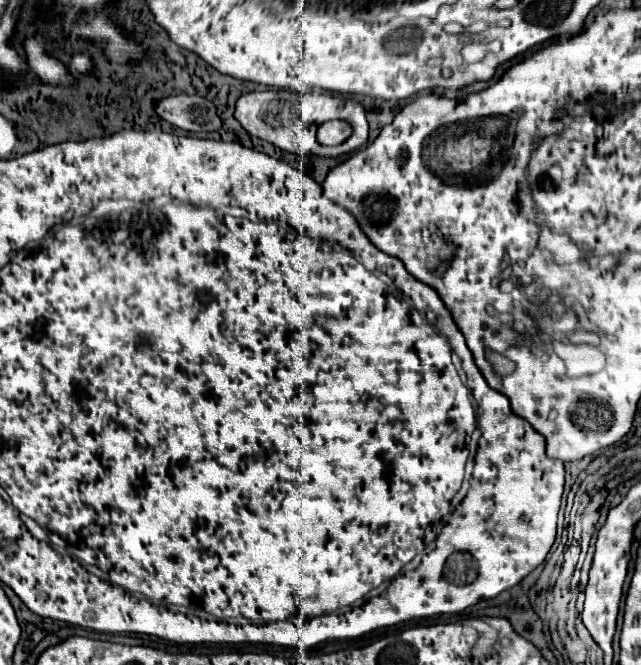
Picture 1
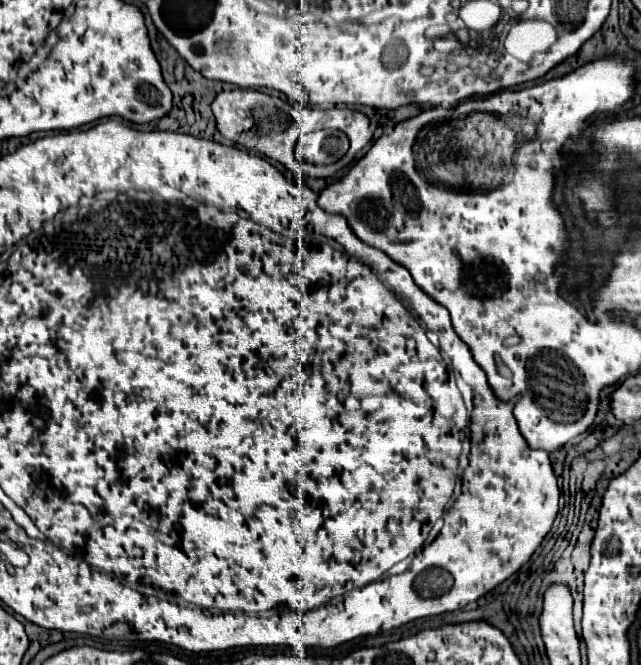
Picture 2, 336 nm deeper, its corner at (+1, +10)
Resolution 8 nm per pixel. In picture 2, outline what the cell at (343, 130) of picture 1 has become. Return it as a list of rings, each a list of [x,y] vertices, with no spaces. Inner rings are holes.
[[[323,128],[299,138],[295,152],[303,162],[331,164],[337,162],[349,148],[349,140],[341,130]]]

